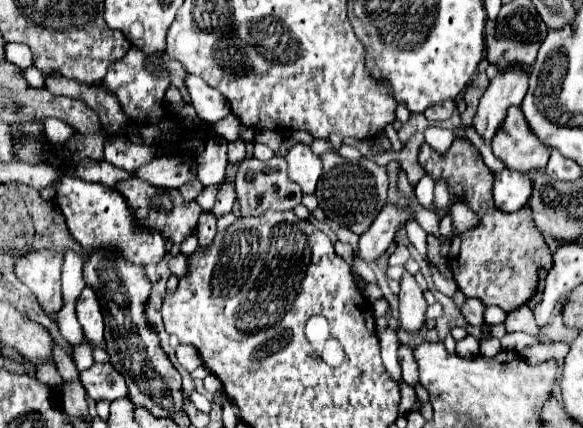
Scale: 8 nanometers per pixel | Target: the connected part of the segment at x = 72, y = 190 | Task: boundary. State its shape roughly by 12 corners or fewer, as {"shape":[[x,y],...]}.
{"shape":[[64,176],[54,200],[84,250],[164,258],[114,188]]}

